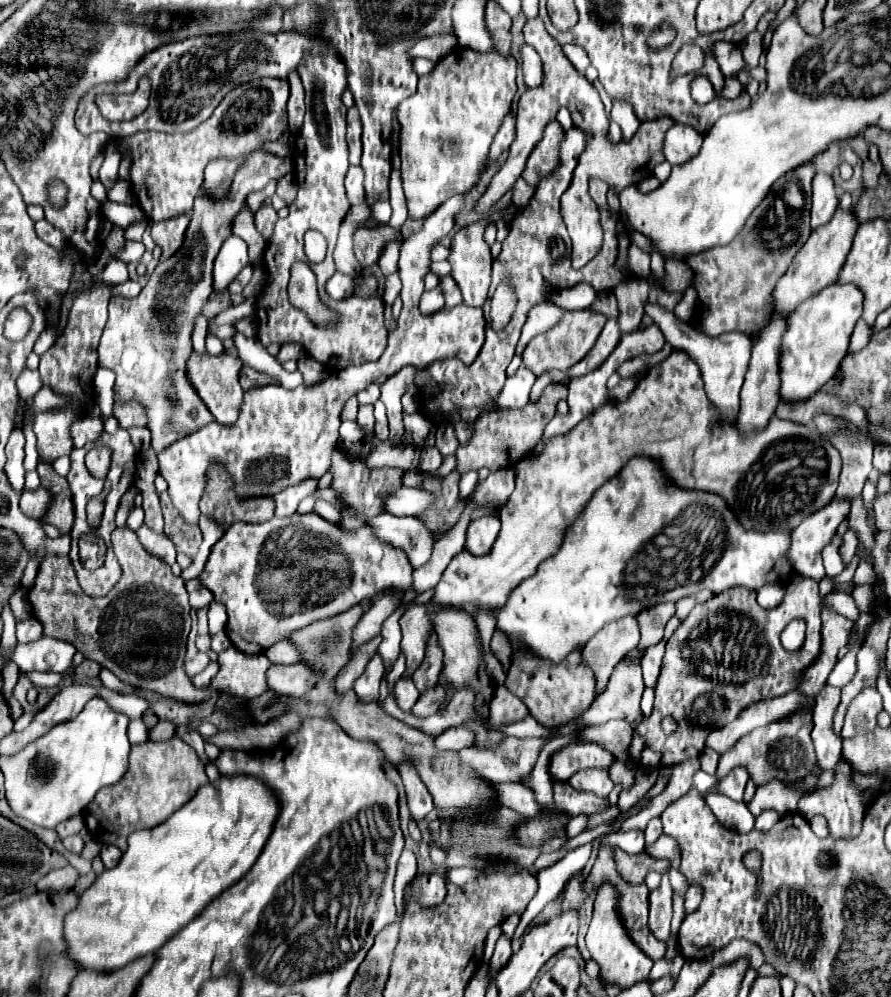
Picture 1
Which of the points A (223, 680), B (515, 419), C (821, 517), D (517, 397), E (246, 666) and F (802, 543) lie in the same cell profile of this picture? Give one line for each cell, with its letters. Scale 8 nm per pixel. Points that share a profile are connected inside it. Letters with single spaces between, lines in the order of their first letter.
A E
B
C F
D

